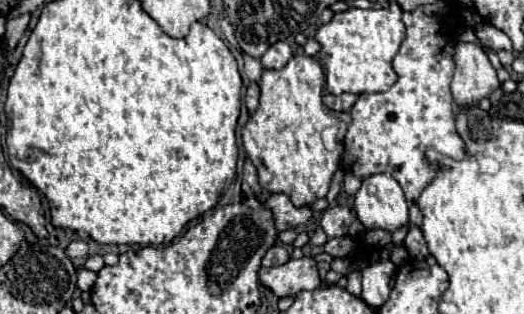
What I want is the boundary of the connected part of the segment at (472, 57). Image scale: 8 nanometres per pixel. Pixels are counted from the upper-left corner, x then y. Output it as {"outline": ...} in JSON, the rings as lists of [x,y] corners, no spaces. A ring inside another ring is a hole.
{"outline":[[[458,44],[454,54],[454,78],[452,78],[452,98],[454,102],[476,106],[482,98],[490,96],[500,82],[496,70],[492,68],[484,50],[476,44]]]}

